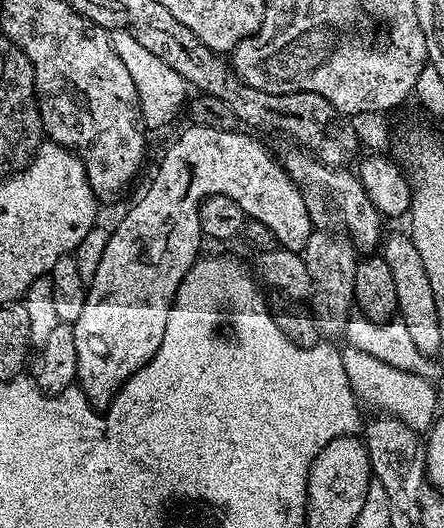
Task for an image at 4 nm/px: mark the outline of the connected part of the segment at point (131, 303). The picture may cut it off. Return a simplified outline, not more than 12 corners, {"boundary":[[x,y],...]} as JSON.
{"boundary":[[198,124],[112,225],[73,323],[98,410],[159,350],[200,257],[185,220],[235,198],[304,253],[315,225],[245,130]]}

